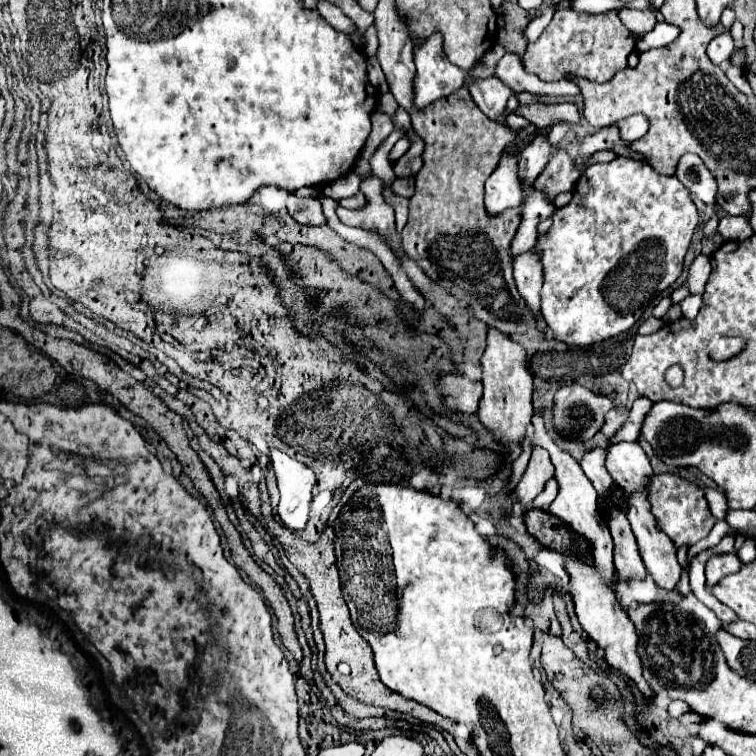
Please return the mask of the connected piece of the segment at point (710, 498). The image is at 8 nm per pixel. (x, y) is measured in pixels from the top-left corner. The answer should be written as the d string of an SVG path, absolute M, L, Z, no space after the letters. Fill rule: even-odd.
M705 488L704 492L713 516L718 520L724 520L729 511L727 499L724 494L721 491L711 488Z

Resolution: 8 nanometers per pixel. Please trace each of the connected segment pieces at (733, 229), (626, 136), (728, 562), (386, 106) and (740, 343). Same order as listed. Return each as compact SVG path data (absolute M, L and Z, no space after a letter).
M723 216L719 218L719 234L723 240L745 240L753 234L745 216Z
M633 114L633 116L627 116L623 120L617 122L619 124L619 134L623 140L627 142L633 142L637 138L641 138L647 130L649 130L649 120L645 114Z
M733 552L721 554L721 556L711 556L711 558L707 560L707 566L705 566L707 586L713 588L721 578L739 572L739 568L741 568L741 560L739 560Z
M386 93L380 97L376 110L381 113L389 114L389 116L392 117L399 107L394 96L391 93Z
M723 336L723 338L715 340L715 342L709 346L707 354L711 356L713 362L725 362L725 360L737 356L739 352L743 352L745 346L747 346L747 342L745 342L743 338L737 338L737 336Z

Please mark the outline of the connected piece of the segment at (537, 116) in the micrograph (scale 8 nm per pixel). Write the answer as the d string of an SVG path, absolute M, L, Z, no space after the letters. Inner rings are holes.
M539 104L539 106L525 106L517 108L515 114L525 116L527 120L535 122L539 130L551 130L557 124L579 126L581 114L575 104Z

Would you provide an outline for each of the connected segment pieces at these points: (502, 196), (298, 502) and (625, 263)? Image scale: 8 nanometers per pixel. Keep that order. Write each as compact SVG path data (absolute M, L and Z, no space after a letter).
M501 158L497 170L485 184L485 212L499 216L515 208L521 200L521 184L517 178L517 158Z
M271 450L271 466L281 492L277 514L285 528L303 532L307 528L309 508L313 502L311 492L317 486L317 476L313 470L279 450Z
M613 160L613 162L607 162L607 164L595 164L591 168L587 168L581 178L577 180L575 188L573 188L573 198L567 206L559 208L555 214L553 214L553 226L545 232L545 234L539 234L537 236L537 242L533 244L531 252L539 254L539 262L543 266L543 286L541 286L541 312L551 328L551 334L557 342L563 342L567 346L575 346L575 348L591 348L599 342L605 342L625 330L629 330L645 312L645 308L649 306L651 298L659 296L663 290L667 290L675 280L677 276L681 274L683 270L683 256L691 244L691 238L693 238L693 232L699 224L699 216L697 216L697 208L687 192L687 188L677 180L677 178L671 178L671 176L663 176L659 172L655 172L649 164L645 162L633 162L633 160Z

